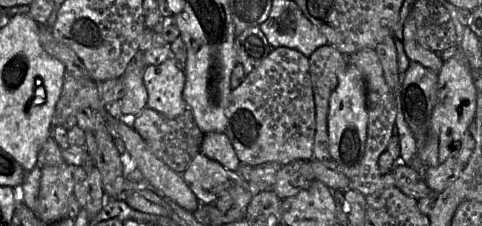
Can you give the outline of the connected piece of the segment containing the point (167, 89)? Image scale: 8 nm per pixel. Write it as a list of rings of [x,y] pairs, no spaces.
[[[172,56],[160,65],[145,66],[143,81],[148,94],[147,107],[170,119],[178,117],[186,110],[187,104],[182,95],[185,86],[185,72],[178,67]]]

